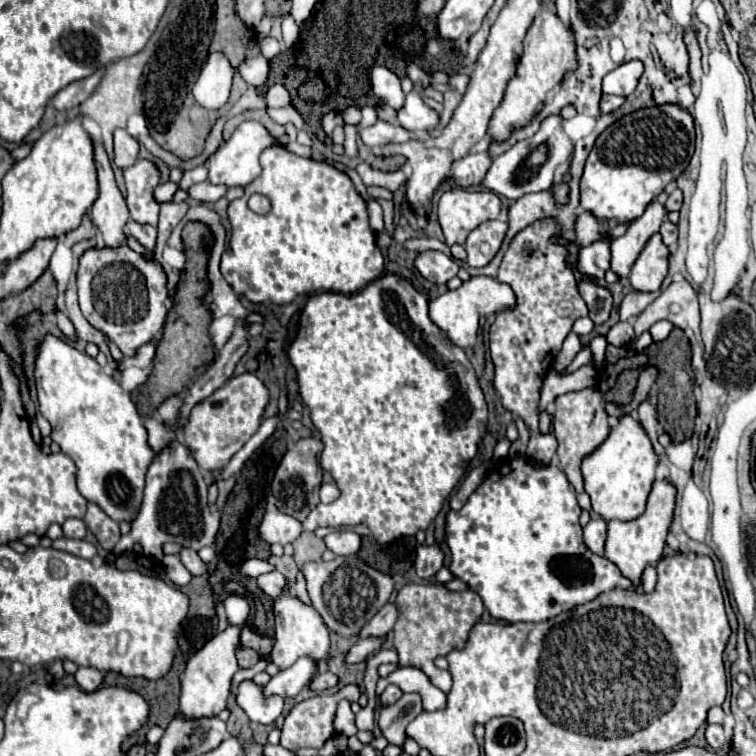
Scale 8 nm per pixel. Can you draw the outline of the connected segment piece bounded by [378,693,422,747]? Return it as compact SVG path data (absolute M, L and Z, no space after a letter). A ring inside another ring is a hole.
M416 693L402 695L396 703L382 707L378 729L388 739L390 745L404 747L406 741L406 725L422 711L422 699Z

